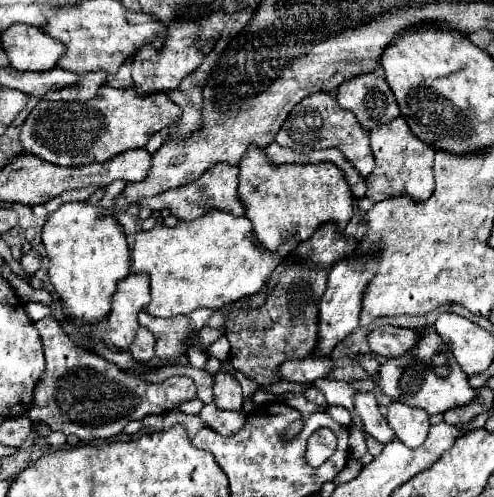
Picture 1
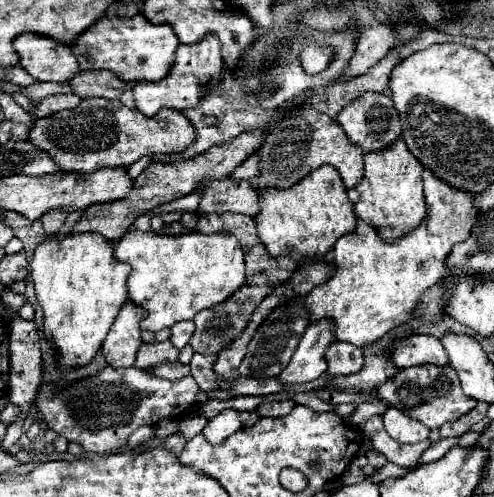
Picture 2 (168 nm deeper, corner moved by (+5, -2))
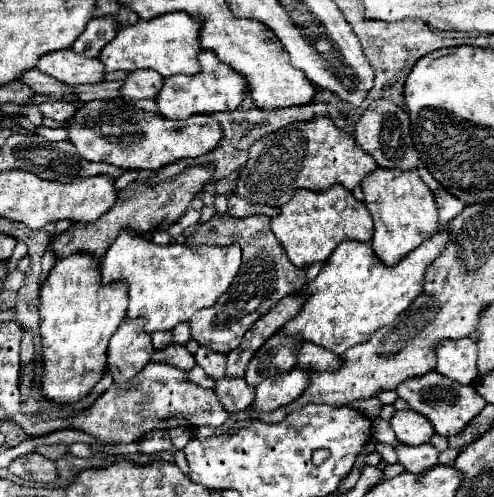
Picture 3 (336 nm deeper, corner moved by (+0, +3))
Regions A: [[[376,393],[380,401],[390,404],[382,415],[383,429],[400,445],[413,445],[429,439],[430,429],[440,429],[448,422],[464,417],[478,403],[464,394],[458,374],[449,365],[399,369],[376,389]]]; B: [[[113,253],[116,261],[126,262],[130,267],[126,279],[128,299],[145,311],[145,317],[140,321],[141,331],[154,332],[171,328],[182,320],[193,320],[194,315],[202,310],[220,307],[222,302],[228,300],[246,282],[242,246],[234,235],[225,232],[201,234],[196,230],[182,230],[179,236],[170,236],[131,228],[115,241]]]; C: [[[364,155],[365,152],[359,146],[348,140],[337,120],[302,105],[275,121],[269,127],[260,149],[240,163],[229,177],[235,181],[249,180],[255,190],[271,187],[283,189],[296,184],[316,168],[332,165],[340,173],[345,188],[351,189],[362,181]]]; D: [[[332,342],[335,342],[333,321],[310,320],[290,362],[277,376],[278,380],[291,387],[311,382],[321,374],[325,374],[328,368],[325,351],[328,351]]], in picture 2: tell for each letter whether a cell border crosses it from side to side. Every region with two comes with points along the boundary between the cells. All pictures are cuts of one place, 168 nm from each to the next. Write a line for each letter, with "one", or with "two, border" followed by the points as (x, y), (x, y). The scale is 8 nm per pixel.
A: two, border (390, 406), (394, 405), (409, 416), (421, 421), (429, 429)
B: one
C: two, border (258, 151), (260, 171), (251, 181)
D: one

